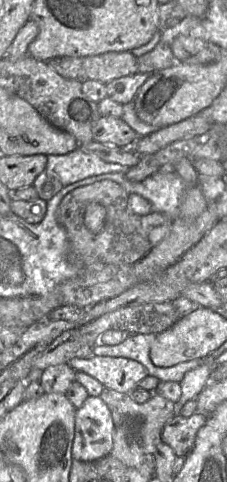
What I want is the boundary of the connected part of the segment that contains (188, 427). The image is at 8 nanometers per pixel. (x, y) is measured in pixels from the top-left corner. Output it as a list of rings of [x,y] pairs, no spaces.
[[[198,412],[188,418],[173,416],[163,426],[161,442],[169,446],[176,457],[186,458],[194,447],[198,430],[205,422],[205,415]]]

